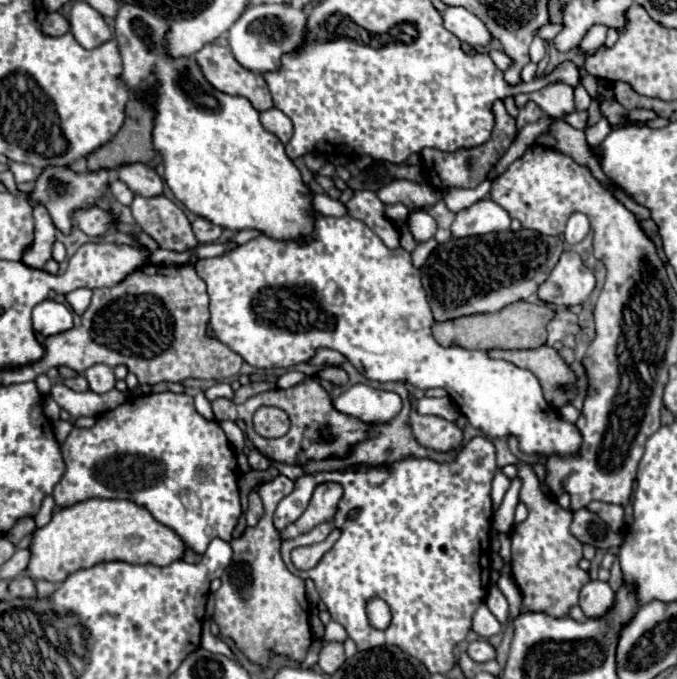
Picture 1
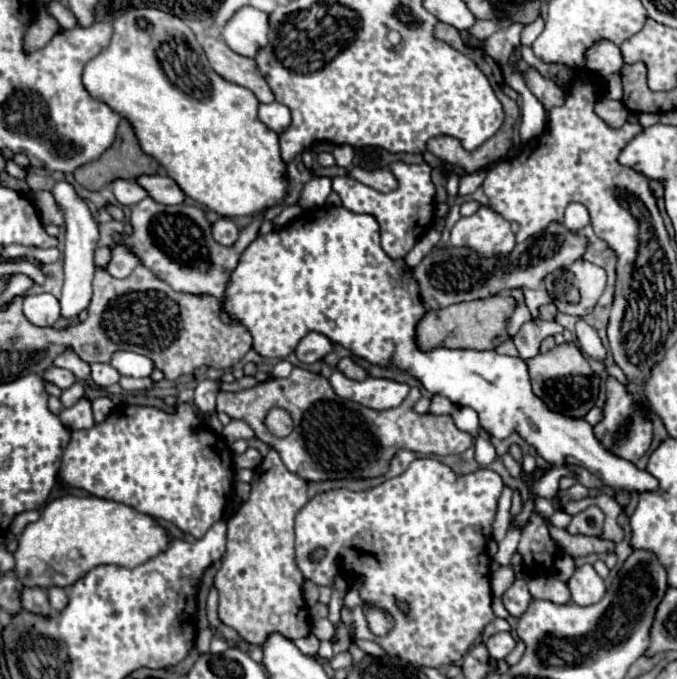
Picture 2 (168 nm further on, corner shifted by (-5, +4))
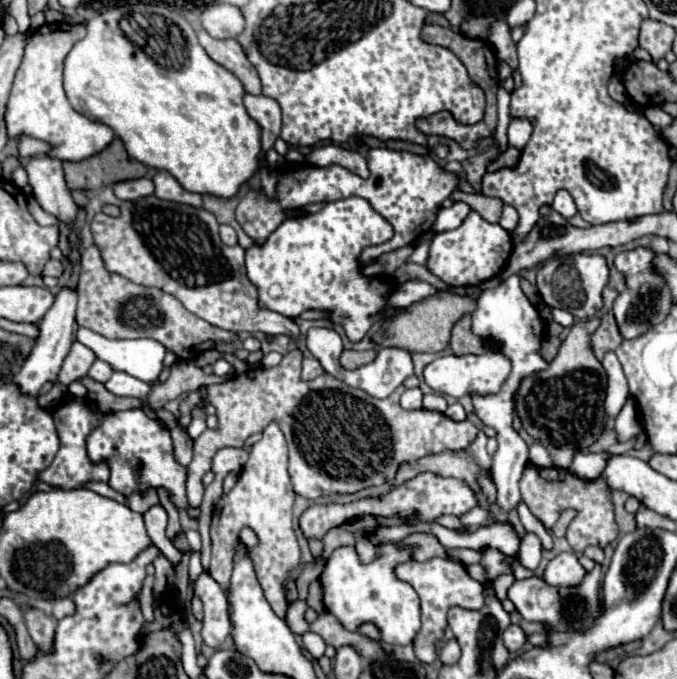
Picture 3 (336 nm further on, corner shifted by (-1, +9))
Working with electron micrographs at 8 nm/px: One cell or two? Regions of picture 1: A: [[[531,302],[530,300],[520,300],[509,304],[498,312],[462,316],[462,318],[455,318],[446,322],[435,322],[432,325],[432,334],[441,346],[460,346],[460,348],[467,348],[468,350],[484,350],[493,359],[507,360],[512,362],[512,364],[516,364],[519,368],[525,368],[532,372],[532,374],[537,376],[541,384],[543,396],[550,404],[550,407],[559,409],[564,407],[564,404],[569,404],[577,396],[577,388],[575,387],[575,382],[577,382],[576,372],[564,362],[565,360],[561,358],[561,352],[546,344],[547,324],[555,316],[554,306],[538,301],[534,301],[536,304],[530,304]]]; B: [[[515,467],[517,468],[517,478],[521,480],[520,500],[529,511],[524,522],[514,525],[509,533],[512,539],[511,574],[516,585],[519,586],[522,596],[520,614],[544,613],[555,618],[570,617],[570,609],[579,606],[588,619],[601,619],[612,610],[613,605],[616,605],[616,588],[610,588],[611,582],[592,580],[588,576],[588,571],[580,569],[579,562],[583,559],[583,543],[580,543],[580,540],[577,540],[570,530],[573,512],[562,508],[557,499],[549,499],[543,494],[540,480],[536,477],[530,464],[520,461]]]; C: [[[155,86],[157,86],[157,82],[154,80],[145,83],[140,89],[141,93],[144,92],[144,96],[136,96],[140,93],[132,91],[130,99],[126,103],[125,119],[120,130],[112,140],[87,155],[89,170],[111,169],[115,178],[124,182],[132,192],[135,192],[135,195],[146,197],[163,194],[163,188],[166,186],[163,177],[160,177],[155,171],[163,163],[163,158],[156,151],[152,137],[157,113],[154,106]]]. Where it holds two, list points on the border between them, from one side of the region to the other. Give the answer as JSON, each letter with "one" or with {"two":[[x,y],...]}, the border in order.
{"A":{"two":[[545,344],[533,348],[492,348],[487,351]]},"B":{"two":[[590,578],[580,589],[579,605]]},"C":{"two":[[154,169],[145,163],[133,162],[121,163],[113,171]]}}

